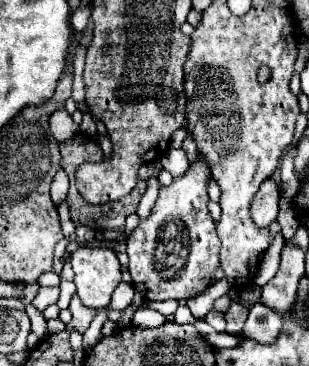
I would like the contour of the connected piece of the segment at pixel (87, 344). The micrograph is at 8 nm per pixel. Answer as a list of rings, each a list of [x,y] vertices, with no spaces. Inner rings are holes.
[[[100,310],[100,312],[96,314],[94,322],[90,324],[90,328],[84,332],[84,348],[92,348],[92,346],[100,340],[100,328],[102,328],[102,324],[104,324],[106,320],[108,320],[106,310]]]

